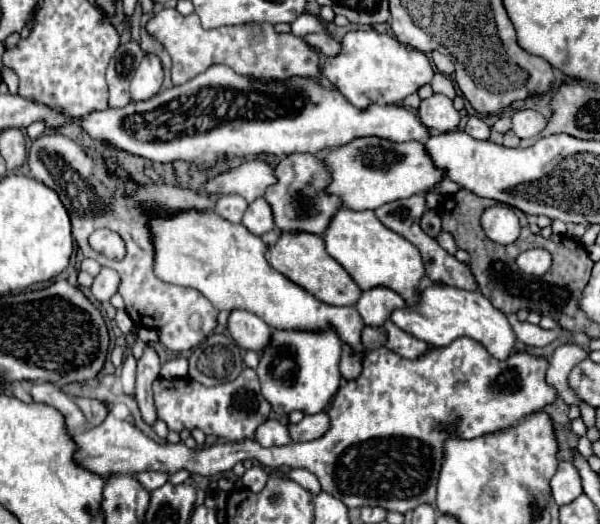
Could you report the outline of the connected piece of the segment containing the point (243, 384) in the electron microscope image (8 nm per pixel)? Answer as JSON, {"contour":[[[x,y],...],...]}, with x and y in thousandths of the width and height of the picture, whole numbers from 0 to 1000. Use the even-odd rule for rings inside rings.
{"contour":[[[407,702],[393,725],[367,737],[340,737],[320,721],[260,721],[253,744],[263,798],[270,798],[290,824],[307,817],[333,817],[340,828],[357,828],[383,844],[397,844],[400,828],[423,828],[430,809],[450,794],[450,771],[433,752],[430,718],[420,702]]]}

